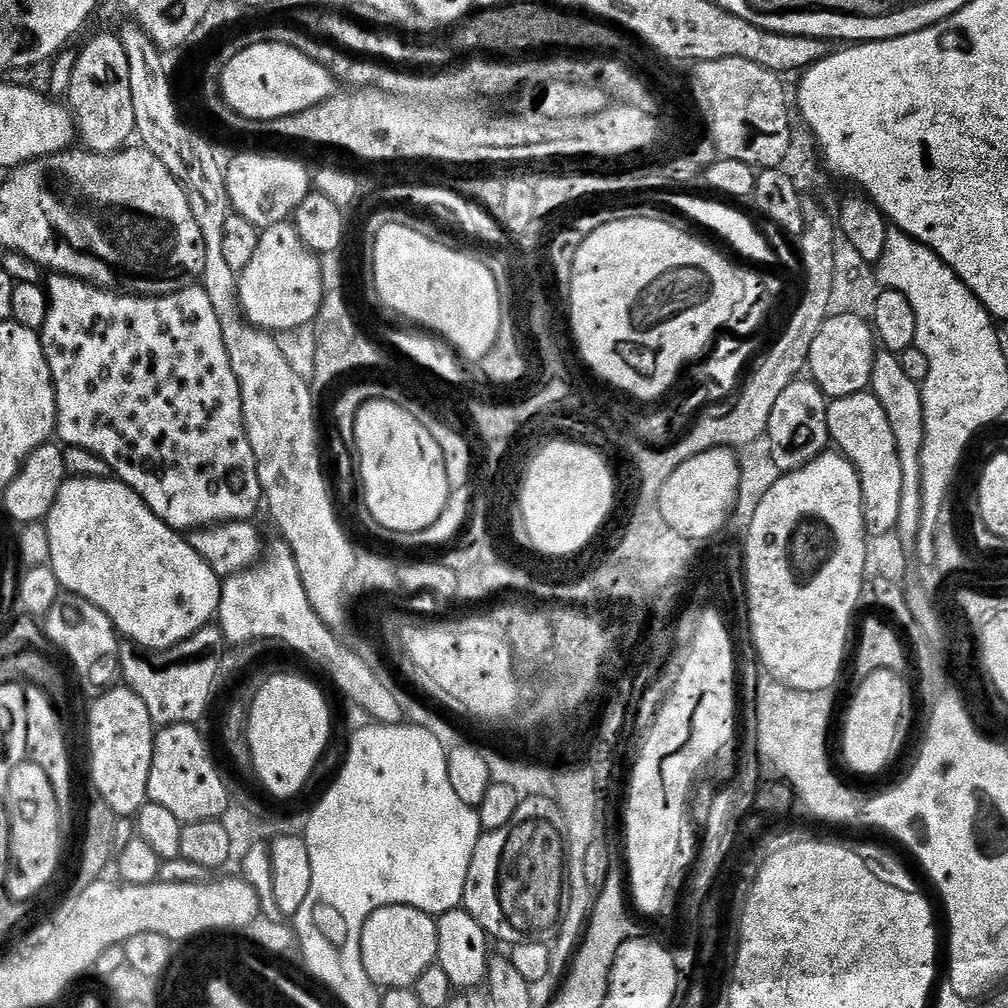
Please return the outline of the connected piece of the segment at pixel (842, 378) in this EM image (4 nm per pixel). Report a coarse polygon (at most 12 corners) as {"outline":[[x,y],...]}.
{"outline":[[832,314],[807,371],[829,398],[871,385],[878,341],[865,317]]}

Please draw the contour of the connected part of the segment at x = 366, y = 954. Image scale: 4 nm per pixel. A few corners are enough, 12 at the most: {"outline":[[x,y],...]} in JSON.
{"outline":[[374,910],[362,966],[377,988],[411,989],[437,963],[437,917]]}

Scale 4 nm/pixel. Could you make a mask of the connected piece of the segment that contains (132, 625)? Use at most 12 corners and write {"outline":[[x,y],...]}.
{"outline":[[115,478],[47,514],[61,589],[125,641],[172,648],[221,577]]}

